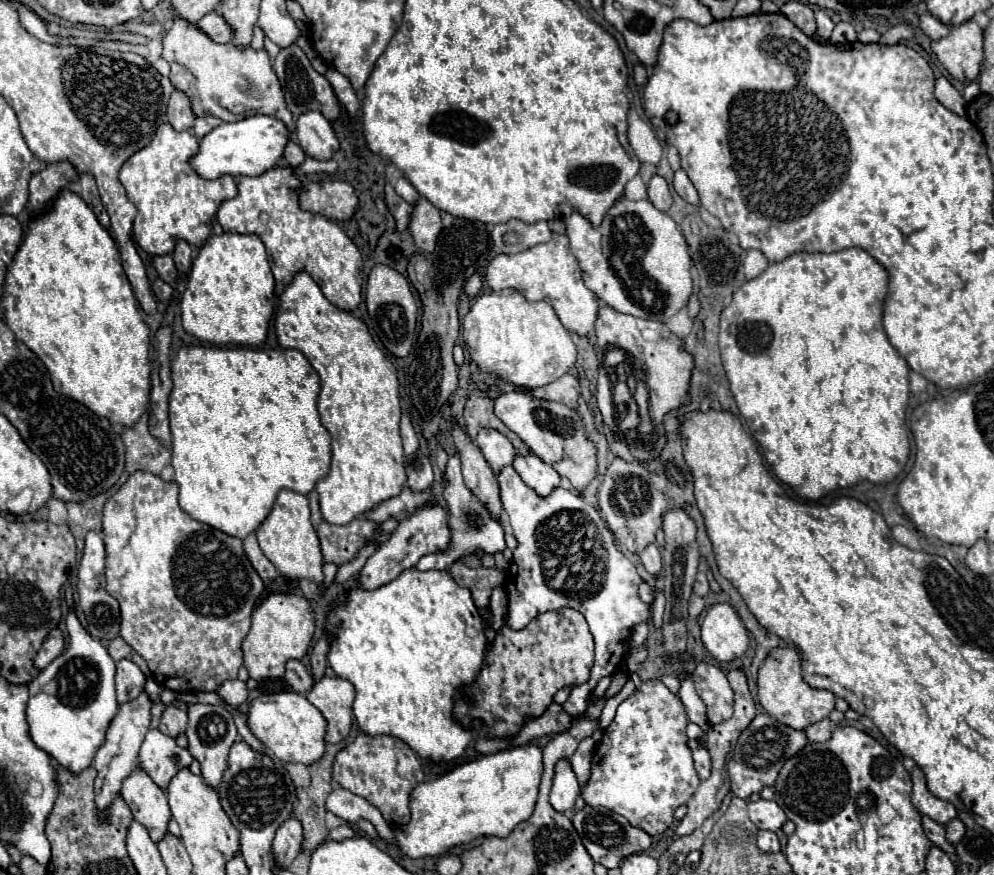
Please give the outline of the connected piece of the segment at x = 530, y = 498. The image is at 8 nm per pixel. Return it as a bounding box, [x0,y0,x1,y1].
[497,466,649,716]

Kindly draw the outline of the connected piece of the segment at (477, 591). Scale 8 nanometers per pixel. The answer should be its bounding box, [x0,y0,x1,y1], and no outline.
[449,562,505,622]

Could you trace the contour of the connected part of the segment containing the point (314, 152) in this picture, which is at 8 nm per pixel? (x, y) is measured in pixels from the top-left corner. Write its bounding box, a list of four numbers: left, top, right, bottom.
[293,112,339,160]

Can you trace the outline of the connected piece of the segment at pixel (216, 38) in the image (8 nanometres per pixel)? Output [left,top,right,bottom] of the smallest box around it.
[195,14,233,44]

